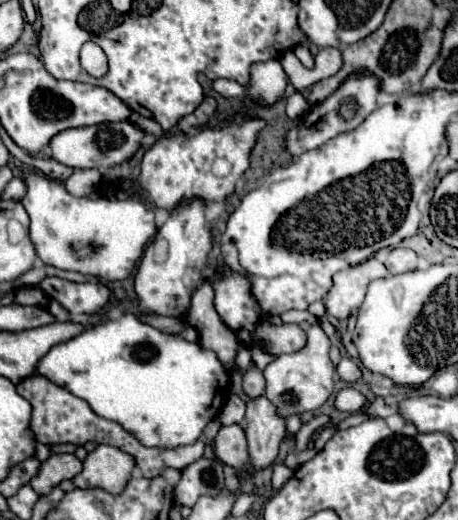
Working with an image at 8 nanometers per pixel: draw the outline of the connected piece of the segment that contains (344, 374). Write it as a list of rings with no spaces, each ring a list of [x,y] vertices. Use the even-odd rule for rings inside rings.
[[[343,358],[343,360],[339,362],[337,374],[339,374],[341,380],[345,380],[345,382],[357,382],[357,380],[361,378],[359,366],[357,366],[353,360],[349,360],[349,358]]]

